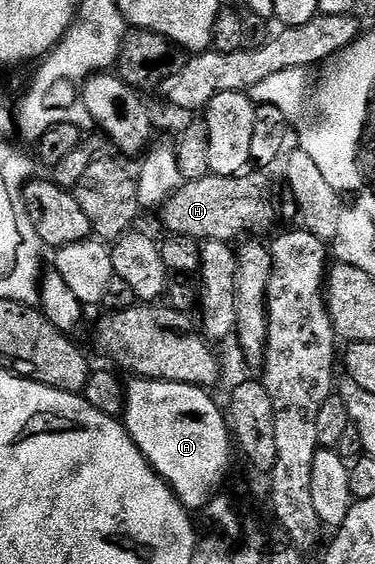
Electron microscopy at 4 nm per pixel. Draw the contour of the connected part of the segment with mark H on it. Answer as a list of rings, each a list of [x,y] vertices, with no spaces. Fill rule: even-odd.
[[[243,173],[232,179],[225,179],[219,175],[206,175],[202,179],[191,179],[183,182],[182,186],[166,200],[166,227],[170,235],[183,235],[189,239],[209,241],[215,239],[221,243],[234,241],[237,235],[245,231],[266,231],[274,223],[274,199],[270,196],[270,183],[265,174]]]

